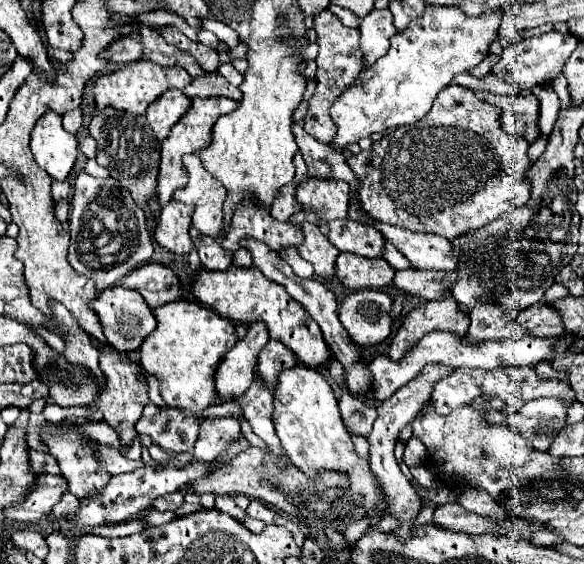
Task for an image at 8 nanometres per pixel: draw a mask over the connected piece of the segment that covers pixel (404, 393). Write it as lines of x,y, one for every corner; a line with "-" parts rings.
435,365
425,367
425,369
421,371
421,375
417,375
411,383
403,385
399,391
395,391
395,395
393,395
391,399
383,401
383,403
377,407
379,415
377,415
377,419
375,419
375,425
373,425
371,435
367,437
367,441
369,441
369,445
371,445
371,447
369,447
371,469
373,469
373,473
377,475
379,483
381,483
381,487
383,487
383,493
385,493
385,497
387,497
387,513
393,515
393,517
397,517
397,519
401,521
401,525
395,527
395,529
391,531
391,535
395,535
401,543
407,543
407,541
413,539
413,529
415,529
415,527
413,527
413,521
415,521
415,517
417,517
419,511
421,511
421,499
417,497
417,493
415,493
415,489
411,487
409,479
401,473
401,469
399,469
399,465
397,465
397,459
395,459
395,455
393,455
395,437
399,435
399,431
401,431
409,421
415,419
415,415
417,415
417,411
421,411
423,403
429,401
431,391
433,391
433,383
437,383
437,381
443,379
443,377
447,377
451,371
453,371
451,367
435,367

